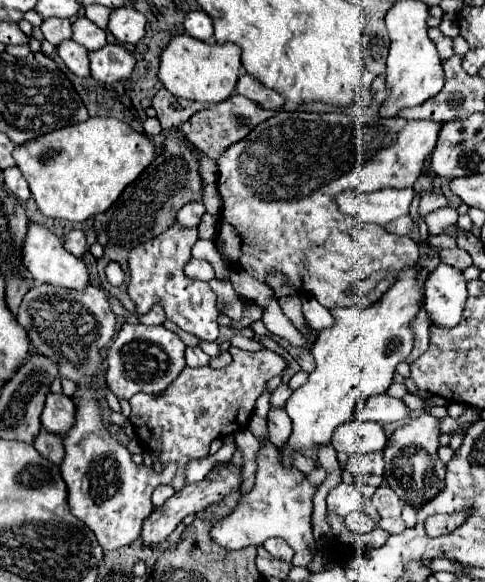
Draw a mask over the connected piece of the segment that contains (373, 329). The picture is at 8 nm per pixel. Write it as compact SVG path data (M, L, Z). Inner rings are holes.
M417 268L403 270L395 286L373 306L331 310L337 320L335 326L319 332L311 348L317 366L309 374L309 380L291 394L285 406L293 420L293 432L279 450L281 464L285 468L293 468L295 454L315 452L323 444L329 444L333 430L353 420L357 402L375 394L385 394L393 384L397 364L401 364L413 348L413 334L407 322L415 318L419 304L425 298L423 286L417 286L415 276Z

